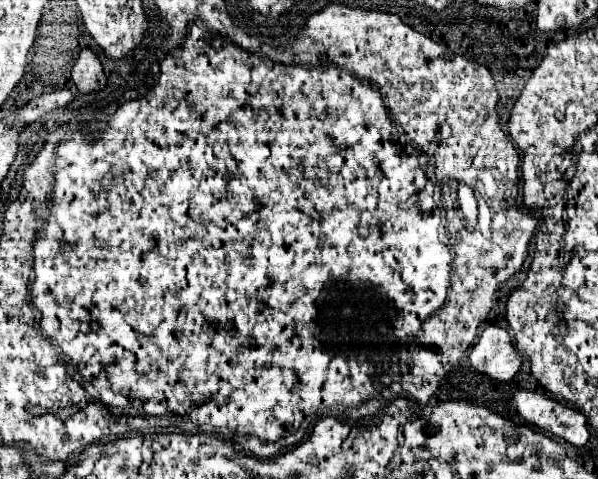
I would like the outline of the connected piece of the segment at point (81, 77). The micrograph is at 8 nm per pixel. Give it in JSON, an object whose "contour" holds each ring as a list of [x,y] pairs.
{"contour":[[[82,48],[74,66],[72,66],[72,82],[80,92],[92,92],[106,86],[106,74],[102,70],[102,62],[92,48]]]}

